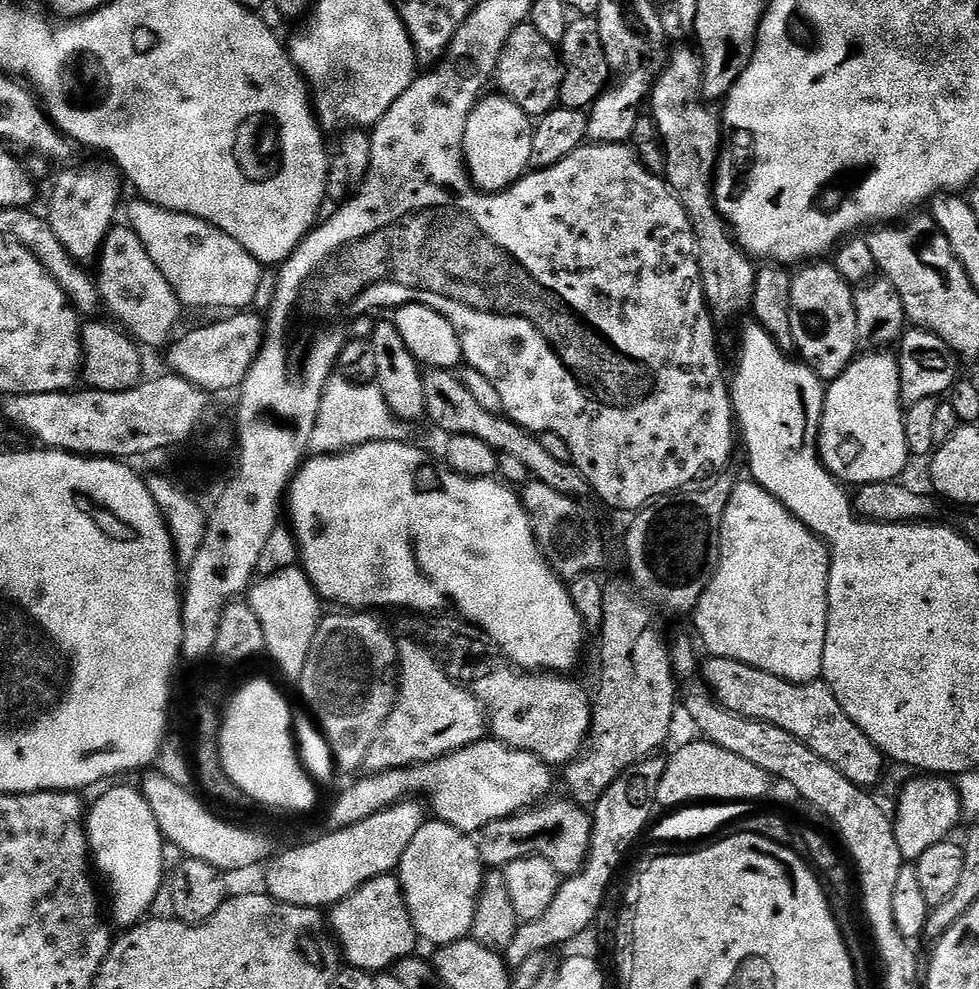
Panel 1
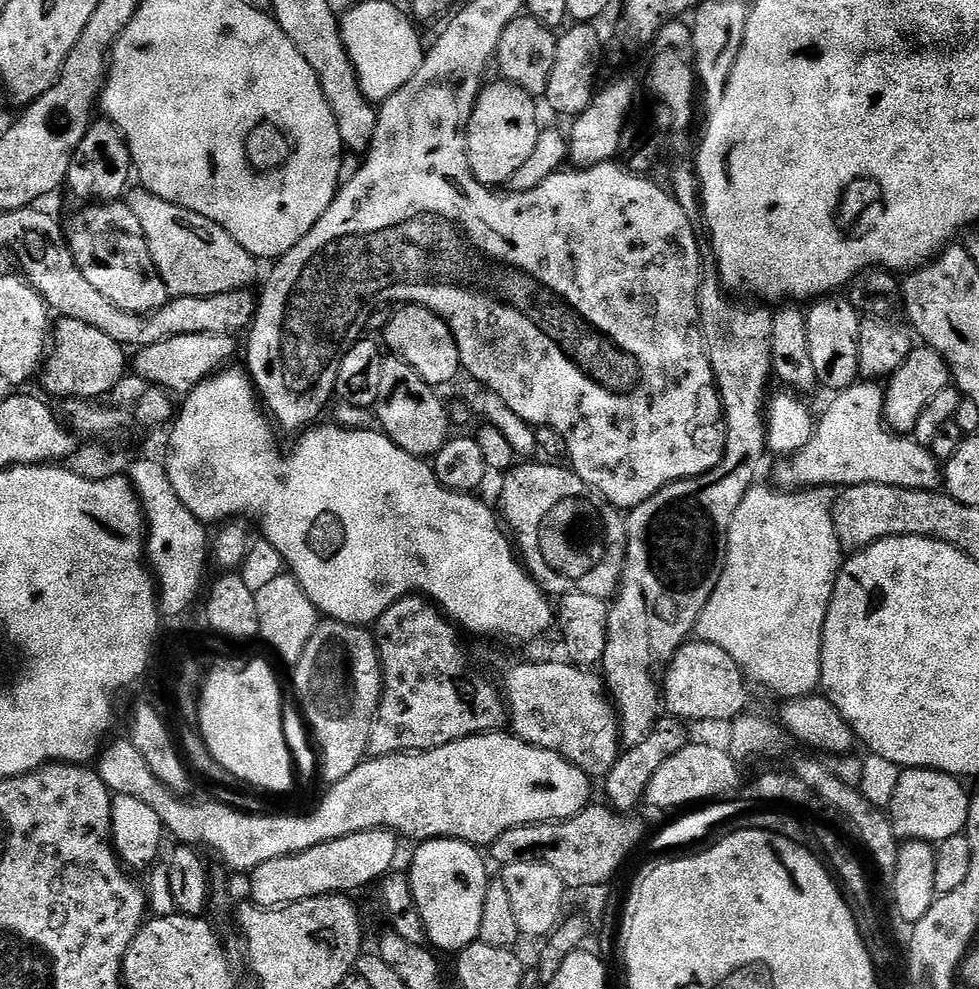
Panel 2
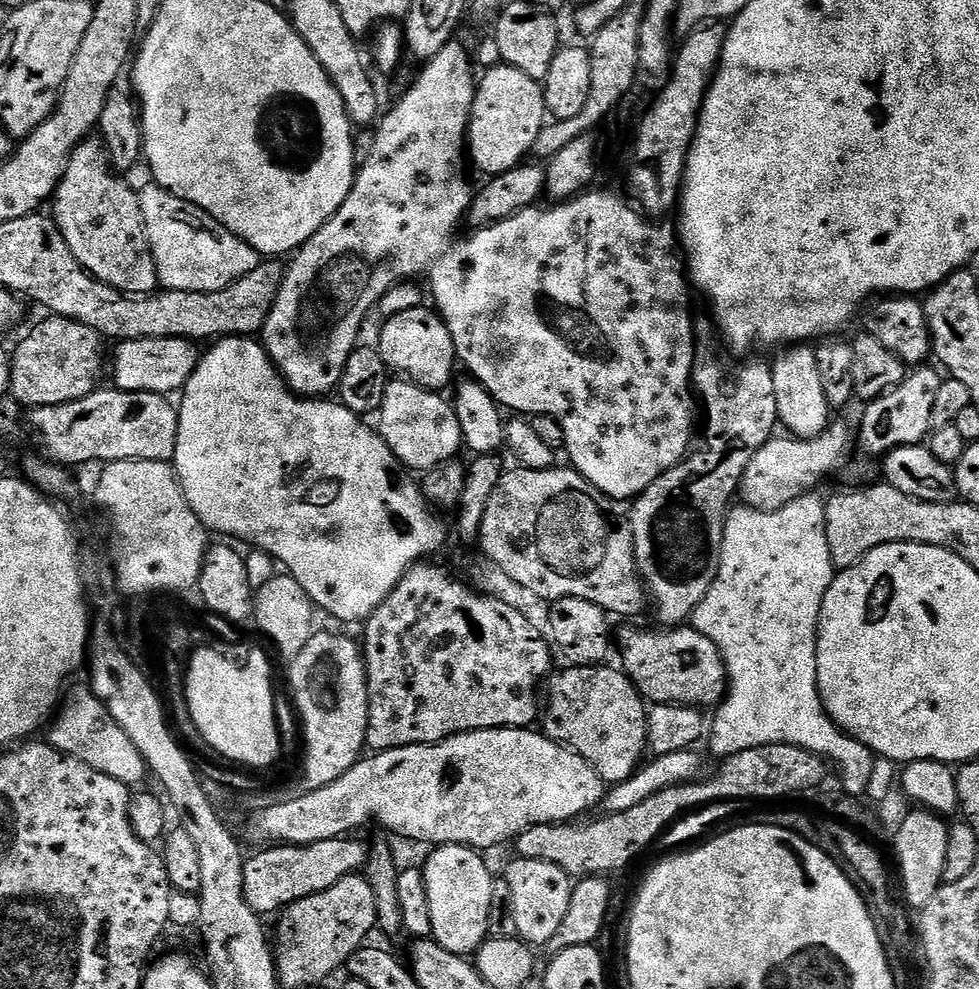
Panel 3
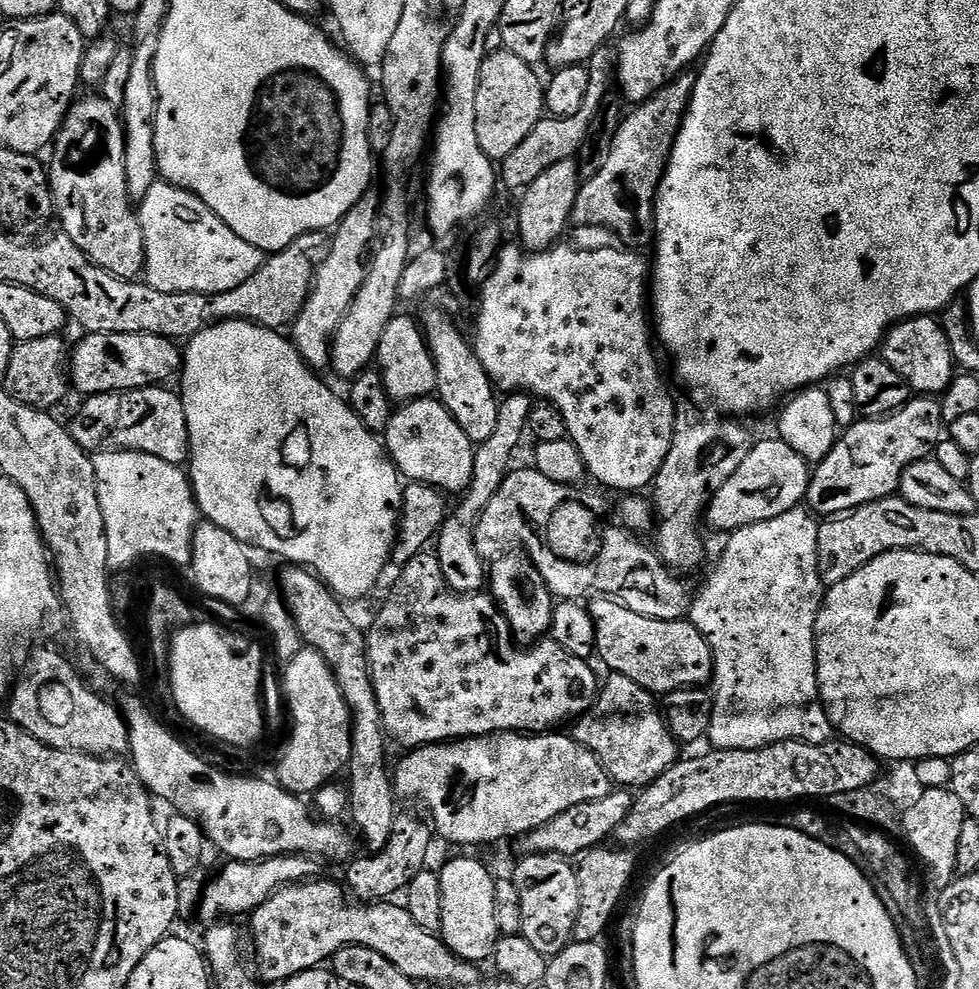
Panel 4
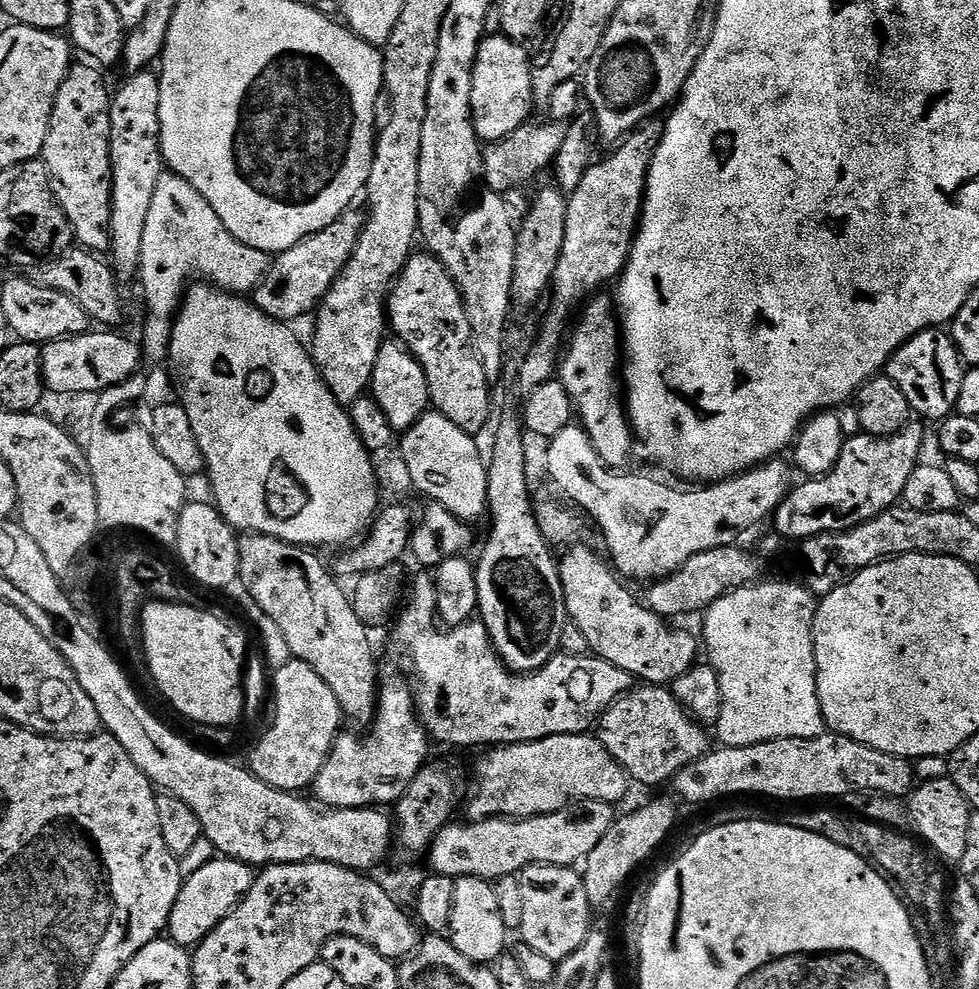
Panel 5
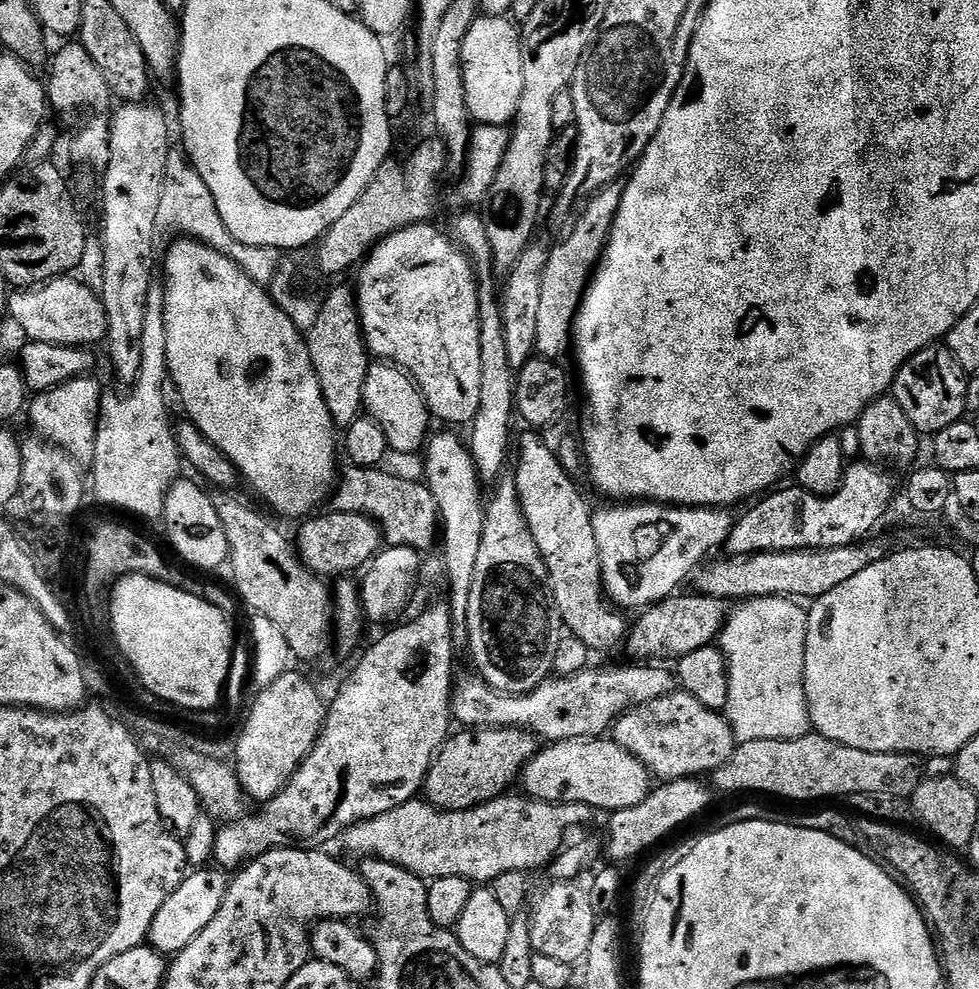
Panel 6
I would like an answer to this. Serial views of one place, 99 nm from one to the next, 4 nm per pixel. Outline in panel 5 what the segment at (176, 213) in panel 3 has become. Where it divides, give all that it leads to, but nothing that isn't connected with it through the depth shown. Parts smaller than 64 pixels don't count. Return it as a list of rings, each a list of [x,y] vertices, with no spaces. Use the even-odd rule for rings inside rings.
[[[171,170],[164,171],[158,178],[158,190],[154,190],[154,198],[150,201],[138,269],[144,304],[148,307],[142,339],[143,359],[152,364],[160,364],[163,360],[165,363],[169,359],[178,301],[185,295],[186,285],[193,278],[233,294],[252,294],[264,281],[269,267],[269,253],[246,246],[246,242],[238,242],[238,238],[226,230],[222,218],[214,214],[214,206],[210,206],[190,182]]]

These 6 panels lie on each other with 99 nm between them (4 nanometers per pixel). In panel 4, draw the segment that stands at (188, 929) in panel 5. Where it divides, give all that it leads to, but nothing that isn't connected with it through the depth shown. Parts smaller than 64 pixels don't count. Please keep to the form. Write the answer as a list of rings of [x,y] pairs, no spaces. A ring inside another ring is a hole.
[[[272,856],[269,860],[255,862],[228,862],[225,868],[213,878],[200,900],[200,916],[207,922],[216,922],[221,918],[236,918],[251,914],[270,894],[287,884],[298,884],[301,880],[310,880],[317,875],[317,861],[311,856]]]

